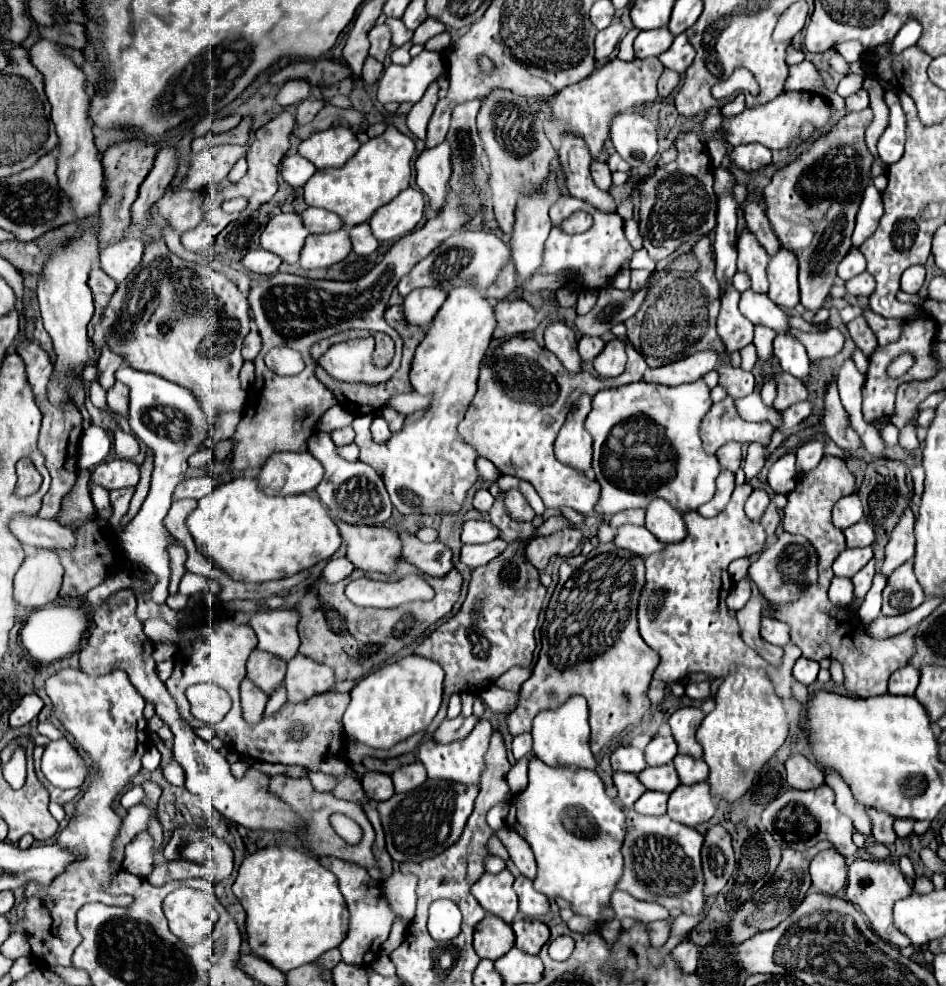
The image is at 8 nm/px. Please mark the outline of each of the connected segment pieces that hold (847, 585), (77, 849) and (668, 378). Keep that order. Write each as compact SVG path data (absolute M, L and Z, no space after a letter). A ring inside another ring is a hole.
M836 576L830 584L830 590L828 590L828 596L830 596L830 602L834 606L848 606L852 600L854 600L854 586L852 586L852 580L850 578L840 578Z
M64 668L46 680L46 694L54 704L54 716L76 738L82 750L94 758L96 772L92 784L76 804L74 820L68 822L56 838L56 844L74 852L76 860L46 888L40 884L26 884L24 898L28 904L24 908L22 930L32 946L32 954L34 950L42 952L40 962L44 966L72 966L72 954L82 942L76 930L76 912L88 902L122 906L132 902L132 896L108 894L106 884L110 876L122 868L112 860L112 848L122 828L122 818L114 810L114 800L142 768L140 760L148 748L140 744L146 738L146 720L142 714L144 700L134 684L130 684L124 670L112 670L104 676L86 676L80 668ZM140 746L142 754L138 754Z
M696 352L688 358L668 364L668 366L660 366L654 370L648 368L644 374L644 380L658 382L658 384L670 384L670 386L696 382L698 378L702 378L704 374L714 370L718 366L718 362L720 362L718 352Z

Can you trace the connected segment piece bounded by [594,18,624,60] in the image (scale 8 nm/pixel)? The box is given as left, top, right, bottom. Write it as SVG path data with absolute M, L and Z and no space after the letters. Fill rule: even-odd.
M618 18L608 28L598 32L598 36L594 40L594 48L596 48L596 58L598 60L608 58L616 50L618 42L622 38L622 32L624 32L624 26L622 26L622 22Z

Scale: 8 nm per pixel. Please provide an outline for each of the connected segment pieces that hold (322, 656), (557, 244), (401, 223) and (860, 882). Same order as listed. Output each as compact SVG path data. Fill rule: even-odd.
M400 560L398 570L390 576L392 580L408 576L408 574L420 574L436 592L436 596L430 602L408 602L402 604L400 608L394 610L382 610L382 608L362 608L352 604L344 596L344 588L352 578L362 578L364 574L358 574L358 570L336 584L326 582L324 578L318 578L314 584L310 584L308 592L296 602L292 610L300 614L298 622L298 634L300 634L300 654L310 656L312 660L318 660L322 664L328 664L336 670L338 680L358 680L370 674L374 668L378 668L382 662L388 658L396 656L402 648L410 646L416 642L426 628L442 620L454 606L454 602L460 596L460 586L462 586L462 576L458 570L450 570L442 578L432 578L412 564Z
M562 196L552 208L550 208L550 220L552 220L552 230L550 236L546 240L546 252L544 252L544 264L540 268L540 272L550 274L550 272L560 272L560 270L576 270L578 272L578 284L584 282L584 288L602 288L606 286L626 260L632 258L632 246L628 244L622 224L624 220L618 214L606 214L606 212L598 212L596 208L592 208L590 204L586 204L584 200L576 200L572 196ZM570 212L590 212L594 222L588 228L588 232L584 234L566 234L562 232L560 224L562 218L568 218ZM566 214L566 216L564 216Z
M406 188L392 202L378 208L370 218L370 228L376 240L392 242L410 234L424 216L424 194Z
M854 860L848 866L848 884L846 884L846 900L852 904L858 904L862 912L870 918L874 932L884 938L886 942L904 948L910 944L910 938L898 928L894 928L892 908L898 900L912 894L912 886L906 882L904 874L892 864L892 862L880 862L880 860Z

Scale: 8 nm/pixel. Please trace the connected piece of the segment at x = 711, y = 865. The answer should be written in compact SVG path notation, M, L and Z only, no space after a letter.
M716 824L708 830L704 848L702 848L702 870L706 880L706 898L718 894L734 872L734 852L732 852L732 838L730 834Z

